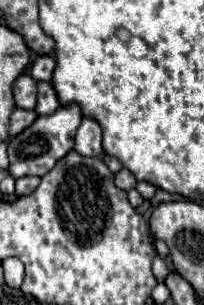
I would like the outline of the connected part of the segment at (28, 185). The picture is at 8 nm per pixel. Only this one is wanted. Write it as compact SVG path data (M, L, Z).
M22 177L16 181L16 195L22 197L22 195L30 195L40 183L40 177Z

